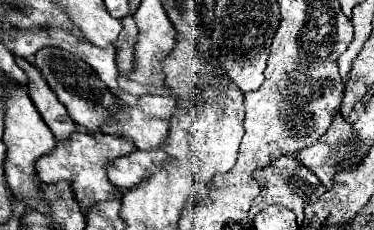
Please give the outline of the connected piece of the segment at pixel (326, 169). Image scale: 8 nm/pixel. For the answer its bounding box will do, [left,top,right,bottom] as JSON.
[295,115,357,189]

